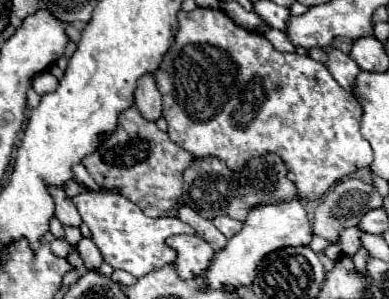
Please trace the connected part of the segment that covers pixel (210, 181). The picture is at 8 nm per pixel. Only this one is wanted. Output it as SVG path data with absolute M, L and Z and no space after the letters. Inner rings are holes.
M259 155L259 159L251 159L243 171L223 173L223 169L211 171L209 163L221 163L219 159L195 157L191 167L183 171L183 201L193 207L205 219L213 219L217 215L229 215L237 221L247 219L249 211L261 205L271 203L289 203L297 199L297 187L291 183L287 175L287 165L277 155Z

